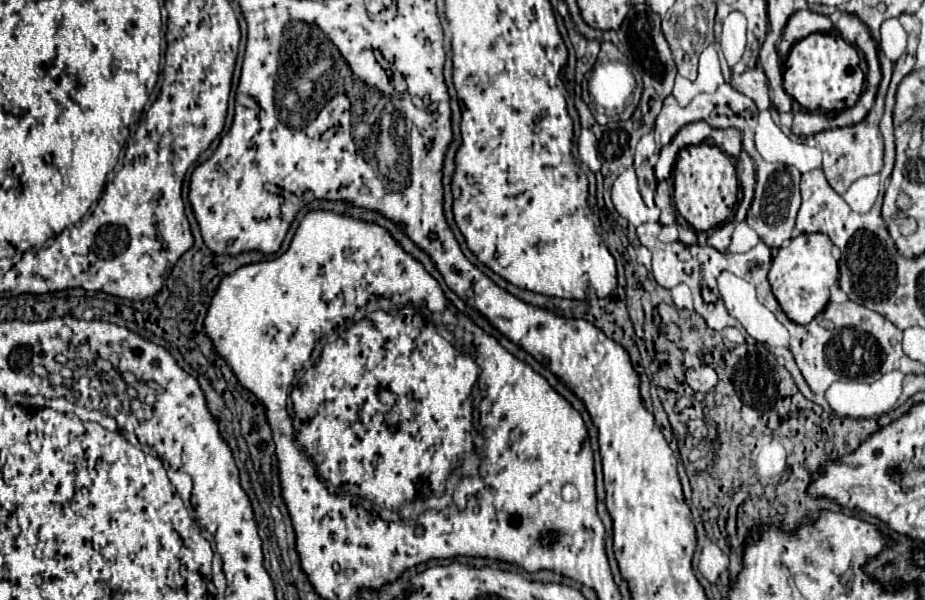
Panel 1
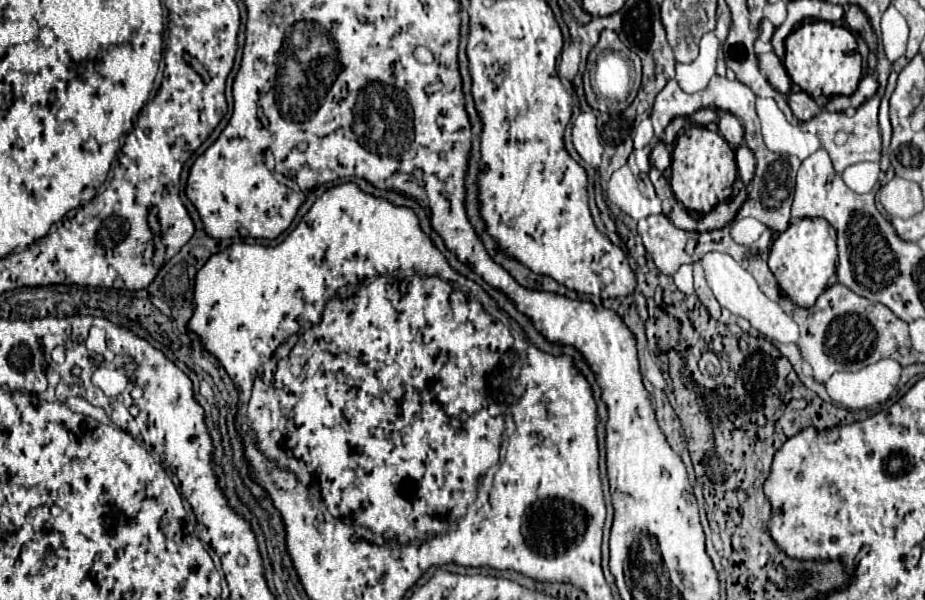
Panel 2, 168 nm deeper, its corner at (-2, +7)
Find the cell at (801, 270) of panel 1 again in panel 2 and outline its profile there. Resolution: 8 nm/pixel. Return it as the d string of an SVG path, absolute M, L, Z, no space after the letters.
M801 218L781 232L769 252L769 268L777 278L781 290L799 306L809 308L815 304L819 294L829 286L829 276L835 274L837 264L837 242L835 232L823 218Z

